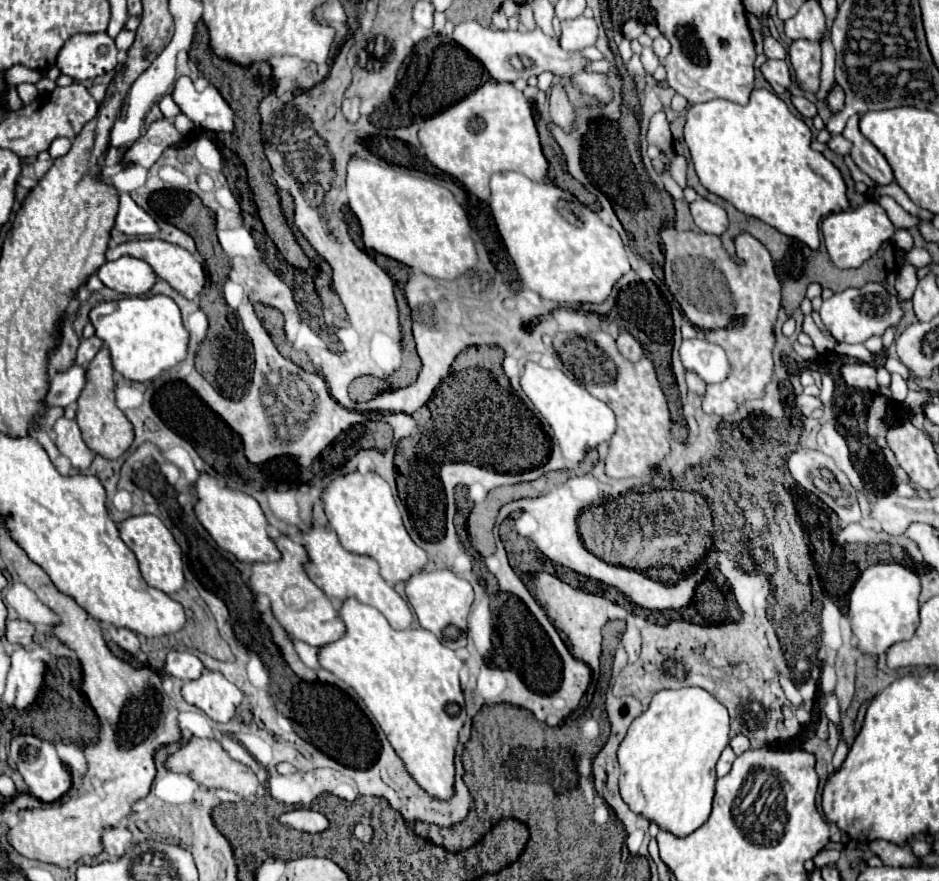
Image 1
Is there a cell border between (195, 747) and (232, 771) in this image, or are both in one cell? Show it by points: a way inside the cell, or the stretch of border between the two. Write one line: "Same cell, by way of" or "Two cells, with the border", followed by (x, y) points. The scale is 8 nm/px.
Same cell, by way of (211, 768)

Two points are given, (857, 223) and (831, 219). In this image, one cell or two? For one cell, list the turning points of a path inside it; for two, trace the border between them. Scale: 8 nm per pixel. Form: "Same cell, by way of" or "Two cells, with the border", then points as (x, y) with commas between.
Same cell, by way of (844, 217)

